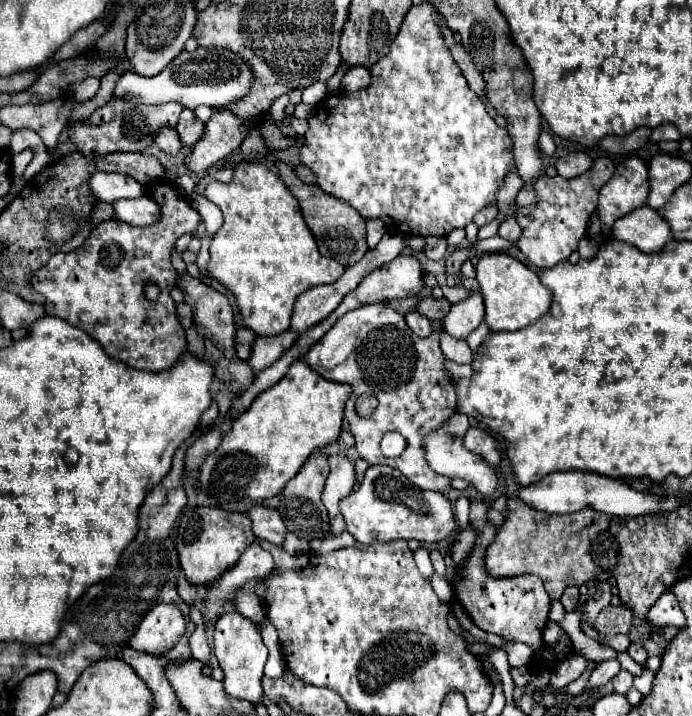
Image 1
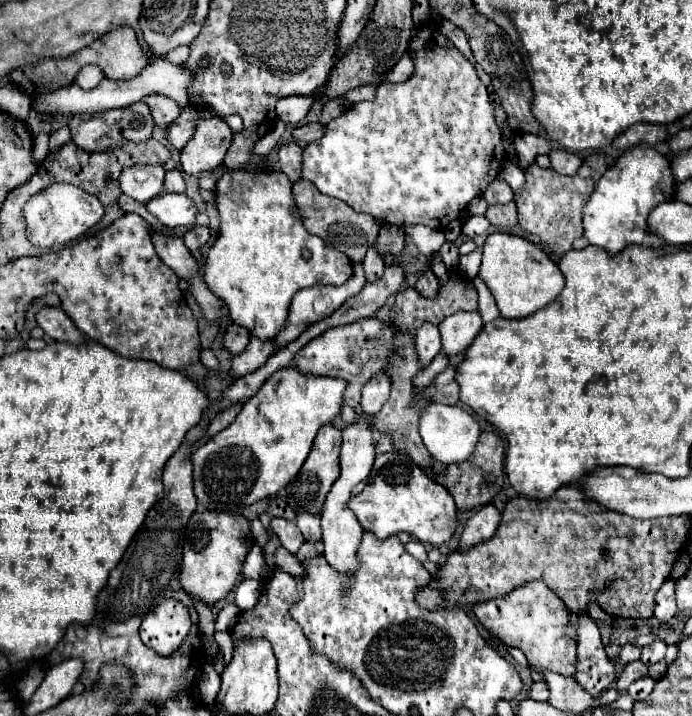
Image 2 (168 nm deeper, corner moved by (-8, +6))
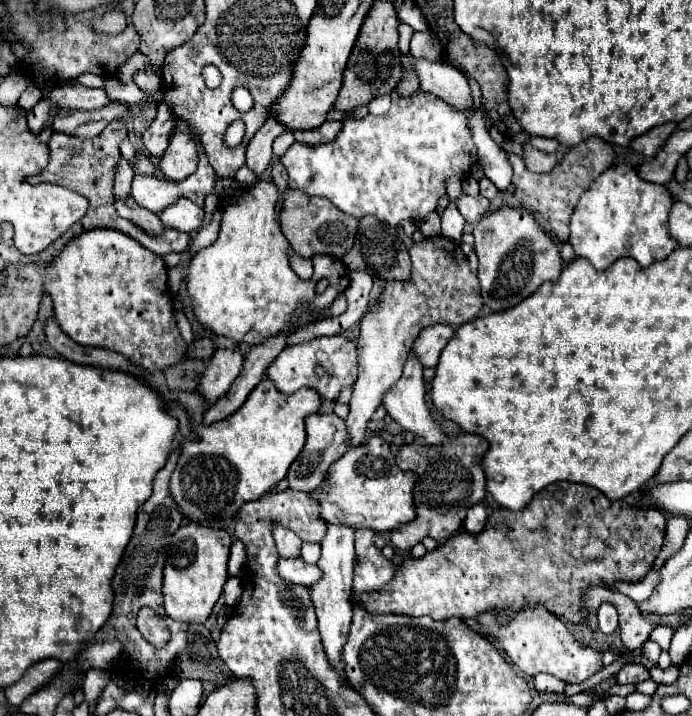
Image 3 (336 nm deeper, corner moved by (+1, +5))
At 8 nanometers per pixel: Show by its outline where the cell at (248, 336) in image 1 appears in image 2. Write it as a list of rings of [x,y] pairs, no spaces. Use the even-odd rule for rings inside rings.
[[[231,324],[231,326],[227,326],[227,330],[225,330],[223,346],[225,346],[225,350],[229,350],[231,354],[241,354],[241,352],[245,350],[249,338],[251,338],[251,334],[249,334],[245,328]]]

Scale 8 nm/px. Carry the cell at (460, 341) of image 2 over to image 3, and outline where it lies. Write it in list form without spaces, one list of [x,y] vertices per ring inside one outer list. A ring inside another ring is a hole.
[[[434,323],[430,327],[426,327],[416,343],[414,343],[414,351],[416,355],[420,357],[420,363],[424,367],[436,367],[438,365],[438,359],[440,359],[440,353],[444,349],[444,345],[452,339],[454,335],[454,327],[452,325],[446,325],[446,323]]]

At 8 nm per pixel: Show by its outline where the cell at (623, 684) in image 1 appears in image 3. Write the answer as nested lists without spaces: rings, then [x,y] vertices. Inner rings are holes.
[[[626,663],[618,675],[616,675],[616,683],[618,685],[626,685],[626,683],[640,683],[644,679],[648,679],[650,673],[644,665],[638,665],[638,663]]]

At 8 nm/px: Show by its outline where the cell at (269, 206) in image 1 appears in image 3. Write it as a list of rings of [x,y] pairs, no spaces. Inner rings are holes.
[[[256,181],[252,187],[238,187],[230,195],[226,195],[220,203],[222,209],[222,223],[220,223],[220,235],[218,239],[210,245],[200,249],[194,259],[190,261],[190,269],[186,275],[186,289],[190,295],[192,309],[198,317],[198,321],[212,329],[216,335],[228,337],[236,343],[246,343],[246,345],[258,345],[270,335],[280,333],[288,321],[290,315],[296,311],[300,301],[310,301],[314,311],[322,311],[324,307],[330,307],[336,295],[340,295],[348,285],[348,269],[340,259],[328,257],[328,255],[314,255],[314,275],[308,281],[302,281],[288,265],[288,241],[280,231],[280,225],[276,223],[274,207],[278,203],[278,187],[272,185],[272,181]],[[326,277],[328,287],[322,295],[316,295],[316,283]]]

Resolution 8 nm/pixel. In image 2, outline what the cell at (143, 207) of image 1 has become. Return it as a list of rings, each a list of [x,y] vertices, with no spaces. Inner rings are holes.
[[[161,194],[147,204],[147,210],[159,218],[163,226],[193,226],[197,216],[197,206],[187,194]]]

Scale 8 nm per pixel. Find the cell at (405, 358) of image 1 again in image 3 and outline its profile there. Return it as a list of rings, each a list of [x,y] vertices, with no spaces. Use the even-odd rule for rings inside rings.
[[[332,335],[288,345],[268,367],[266,375],[282,393],[292,393],[300,387],[312,387],[322,397],[336,401],[338,393],[346,387],[352,387],[358,377],[358,343],[346,339],[344,335]]]

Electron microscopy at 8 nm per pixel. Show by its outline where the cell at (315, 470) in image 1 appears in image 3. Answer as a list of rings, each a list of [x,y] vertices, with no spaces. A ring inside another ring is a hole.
[[[316,413],[316,415],[310,415],[306,419],[306,445],[302,449],[302,453],[296,457],[296,461],[290,465],[290,471],[288,471],[288,487],[294,489],[294,491],[312,491],[316,487],[322,485],[330,465],[334,461],[338,461],[344,453],[346,453],[346,439],[348,439],[348,431],[346,431],[346,425],[344,421],[330,413],[330,415],[324,415],[324,413]]]

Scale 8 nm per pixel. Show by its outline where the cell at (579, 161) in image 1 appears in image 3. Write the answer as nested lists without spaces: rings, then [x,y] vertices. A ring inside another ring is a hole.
[[[524,145],[524,151],[526,151],[524,153],[524,163],[534,173],[550,173],[556,167],[556,163],[558,163],[558,157],[554,153],[536,151],[530,145]]]

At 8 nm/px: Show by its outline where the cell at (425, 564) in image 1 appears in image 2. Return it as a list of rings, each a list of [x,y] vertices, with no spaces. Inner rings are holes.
[[[409,540],[409,542],[405,544],[405,550],[407,550],[413,558],[417,558],[419,562],[425,562],[425,560],[427,560],[427,550],[425,550],[425,546],[423,546],[419,540]]]

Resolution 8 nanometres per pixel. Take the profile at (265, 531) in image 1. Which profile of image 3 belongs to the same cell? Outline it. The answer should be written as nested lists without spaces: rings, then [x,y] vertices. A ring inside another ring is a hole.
[[[276,523],[272,527],[272,535],[274,535],[274,541],[276,541],[276,547],[278,547],[280,557],[286,557],[288,559],[288,557],[298,557],[300,555],[302,539],[294,531],[290,531],[290,529],[282,527],[280,523]]]

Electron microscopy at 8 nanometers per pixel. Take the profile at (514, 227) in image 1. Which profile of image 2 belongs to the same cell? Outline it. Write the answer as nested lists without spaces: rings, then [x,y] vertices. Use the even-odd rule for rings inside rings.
[[[515,202],[509,204],[493,204],[487,208],[485,218],[491,222],[491,226],[499,228],[499,230],[507,230],[511,226],[517,224],[517,208]]]

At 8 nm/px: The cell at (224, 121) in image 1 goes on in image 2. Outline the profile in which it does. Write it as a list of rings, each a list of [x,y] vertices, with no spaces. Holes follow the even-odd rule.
[[[197,118],[195,134],[181,150],[181,168],[185,174],[211,172],[223,164],[233,140],[231,128],[221,118]]]

